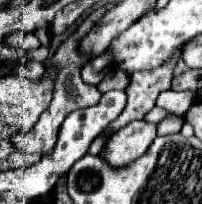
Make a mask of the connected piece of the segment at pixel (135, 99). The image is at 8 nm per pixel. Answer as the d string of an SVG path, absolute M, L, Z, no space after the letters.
M179 47L167 59L167 63L163 63L151 71L137 71L135 75L131 75L131 83L127 87L127 97L129 97L127 107L123 109L119 119L115 119L115 123L111 123L107 133L115 133L135 119L143 119L155 107L157 95L171 87L173 69L175 69L177 61L181 59L181 51L183 49Z

